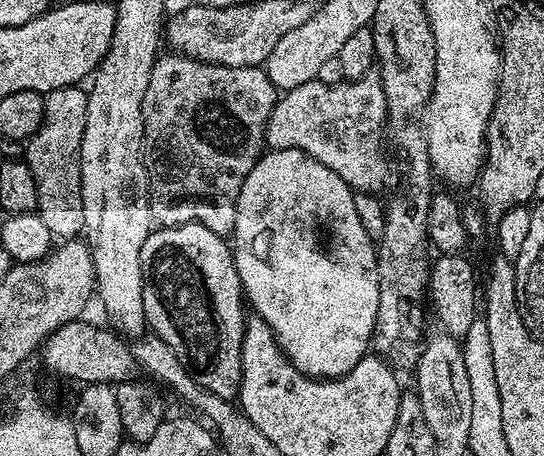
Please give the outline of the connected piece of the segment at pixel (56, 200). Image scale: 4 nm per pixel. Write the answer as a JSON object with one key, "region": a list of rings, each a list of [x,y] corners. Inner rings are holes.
{"region":[[[82,86],[61,88],[45,93],[42,124],[34,131],[33,136],[25,141],[24,159],[26,165],[32,170],[32,178],[36,178],[36,198],[38,199],[36,215],[44,222],[44,226],[48,226],[51,237],[61,238],[63,241],[75,239],[86,226],[82,205],[82,162],[80,159],[88,114],[86,94],[87,89]]]}

